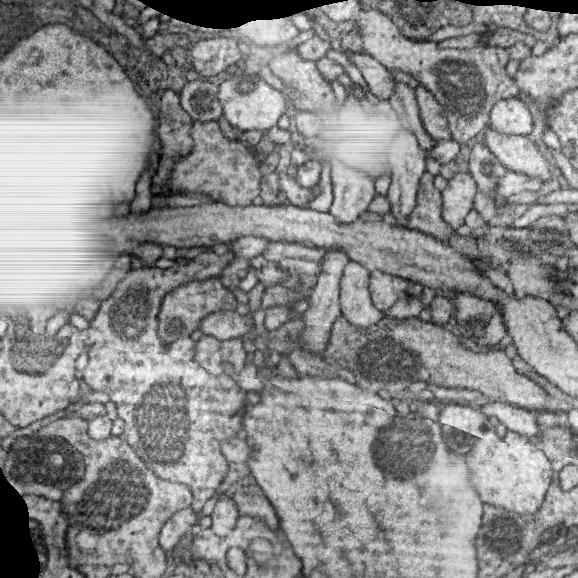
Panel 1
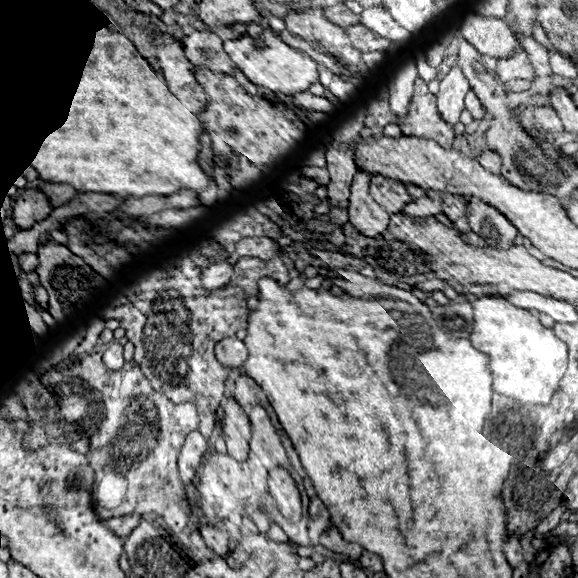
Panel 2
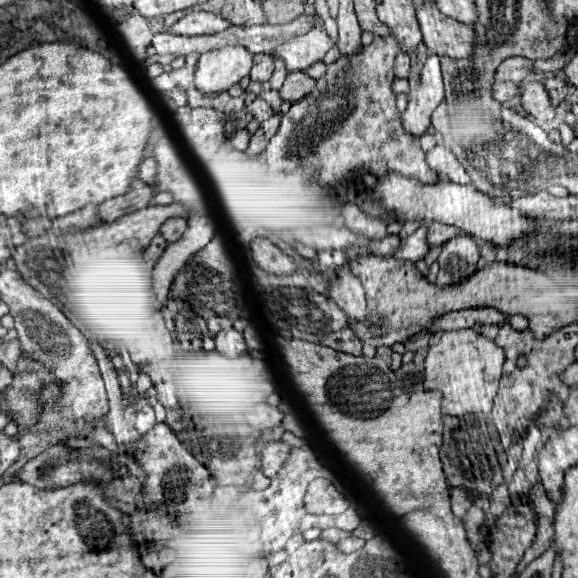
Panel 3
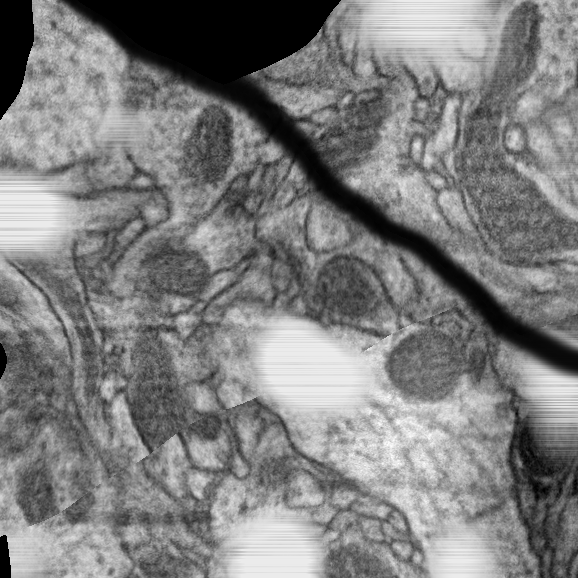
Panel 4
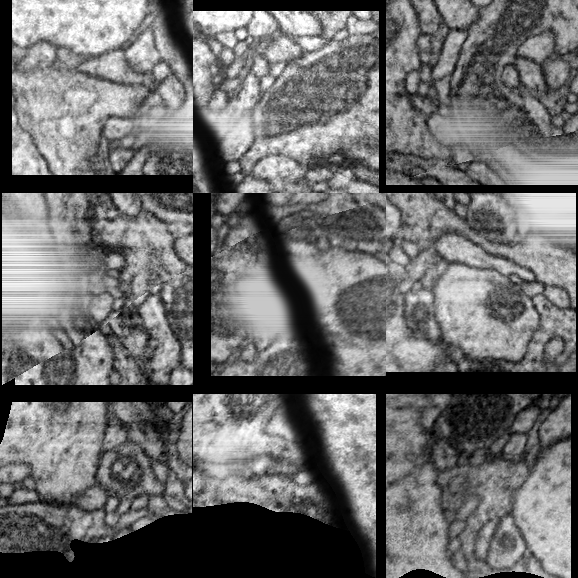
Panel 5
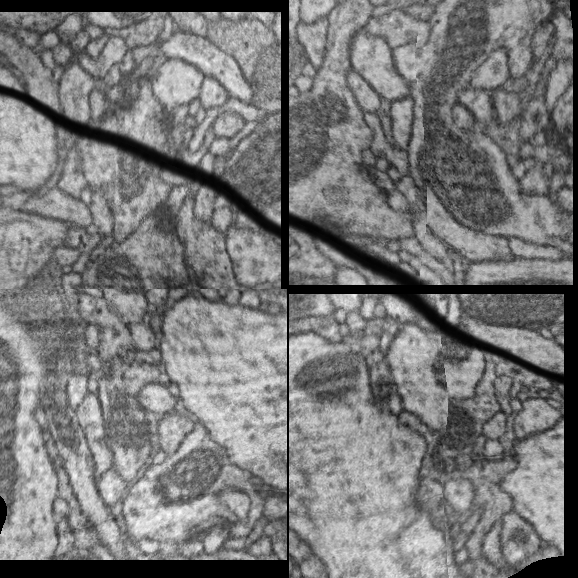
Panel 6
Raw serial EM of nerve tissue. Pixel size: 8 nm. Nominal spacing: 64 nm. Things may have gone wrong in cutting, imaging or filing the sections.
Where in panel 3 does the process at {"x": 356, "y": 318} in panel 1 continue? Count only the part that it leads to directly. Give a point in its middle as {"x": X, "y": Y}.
{"x": 348, "y": 292}

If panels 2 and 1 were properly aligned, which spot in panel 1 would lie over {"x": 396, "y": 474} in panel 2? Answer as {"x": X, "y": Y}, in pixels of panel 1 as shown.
{"x": 372, "y": 530}

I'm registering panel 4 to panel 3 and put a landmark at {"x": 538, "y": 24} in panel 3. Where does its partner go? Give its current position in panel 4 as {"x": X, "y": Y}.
{"x": 548, "y": 56}

